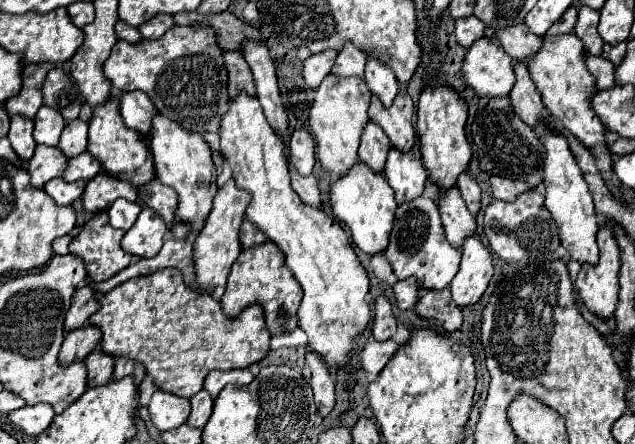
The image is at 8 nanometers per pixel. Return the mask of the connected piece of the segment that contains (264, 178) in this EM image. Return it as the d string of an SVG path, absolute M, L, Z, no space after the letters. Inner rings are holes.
M246 40L242 54L252 68L258 98L240 94L236 100L230 100L230 112L228 116L224 116L222 130L220 130L222 154L232 166L236 186L252 194L252 202L246 208L246 218L252 224L256 224L266 236L270 236L268 240L280 246L280 250L286 254L286 266L292 270L294 278L300 282L304 290L304 298L298 308L298 328L302 328L308 334L308 348L312 350L306 356L306 364L312 370L310 386L314 390L314 402L318 406L318 412L322 416L328 416L336 402L334 382L330 378L328 368L344 368L350 364L348 354L354 350L356 338L370 324L368 274L358 262L358 256L350 244L350 238L342 230L340 222L334 216L320 210L322 204L320 204L316 178L300 176L296 168L290 164L288 114L280 100L274 62L268 54L268 48L262 42ZM288 168L290 168L290 174L288 174ZM290 176L292 176L292 186L290 186Z

